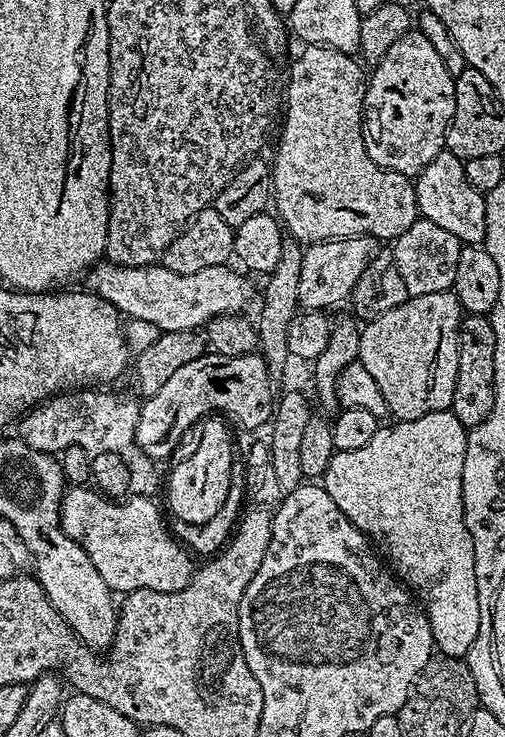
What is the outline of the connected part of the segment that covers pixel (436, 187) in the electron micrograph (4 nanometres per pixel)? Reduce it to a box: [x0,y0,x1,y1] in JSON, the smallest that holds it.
[415,152,486,246]

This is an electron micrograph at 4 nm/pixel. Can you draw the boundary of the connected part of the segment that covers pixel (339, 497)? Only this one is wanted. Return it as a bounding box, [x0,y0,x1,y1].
[322,410,480,658]

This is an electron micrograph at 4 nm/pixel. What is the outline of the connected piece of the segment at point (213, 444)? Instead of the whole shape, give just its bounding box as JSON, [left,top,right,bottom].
[167,419,234,525]

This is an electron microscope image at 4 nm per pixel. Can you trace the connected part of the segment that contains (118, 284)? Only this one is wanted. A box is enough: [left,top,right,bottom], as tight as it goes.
[86,262,252,332]

